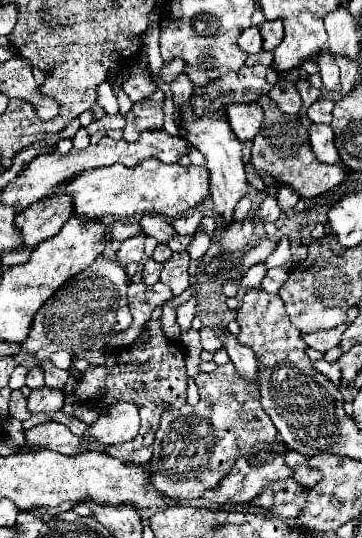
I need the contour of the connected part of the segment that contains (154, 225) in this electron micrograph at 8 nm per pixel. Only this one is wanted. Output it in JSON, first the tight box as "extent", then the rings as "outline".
{"extent":[140,214,176,244],"outline":[[[146,214],[146,216],[140,220],[140,226],[142,226],[142,230],[144,230],[148,236],[156,238],[160,244],[164,244],[164,242],[168,242],[170,238],[176,236],[176,230],[174,230],[168,222],[164,222],[162,218],[156,218],[156,214]]]}

